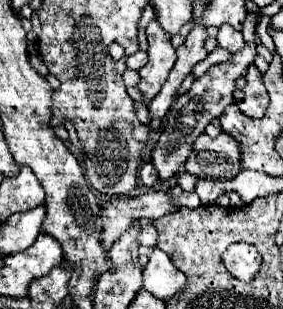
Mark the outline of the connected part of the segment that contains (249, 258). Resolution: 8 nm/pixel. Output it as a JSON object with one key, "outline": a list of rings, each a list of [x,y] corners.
{"outline":[[[233,243],[223,253],[223,263],[233,277],[241,281],[251,281],[259,273],[261,255],[249,243]]]}

